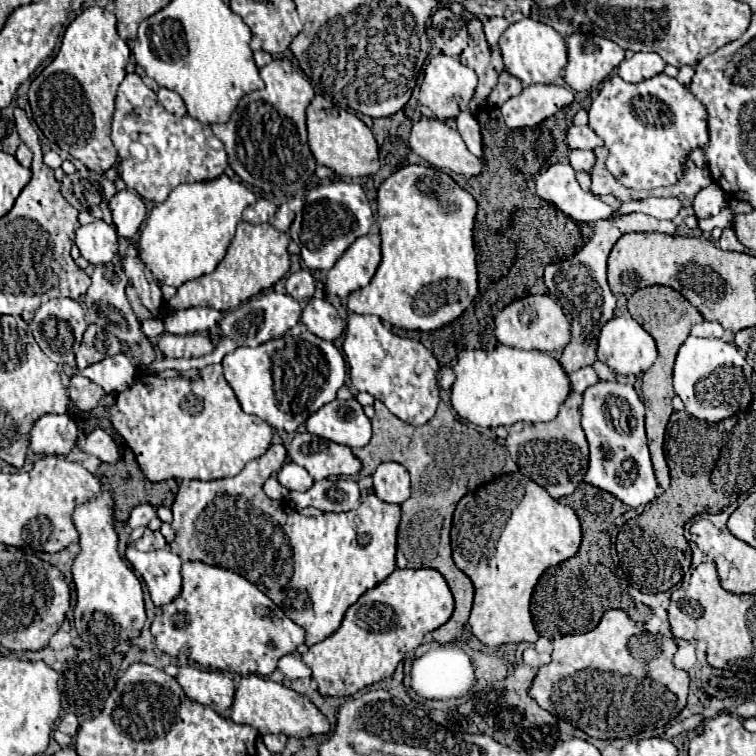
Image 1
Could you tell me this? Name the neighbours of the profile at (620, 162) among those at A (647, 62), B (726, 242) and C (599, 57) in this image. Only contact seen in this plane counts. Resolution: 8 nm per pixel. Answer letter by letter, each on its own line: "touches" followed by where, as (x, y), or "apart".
A: touches (637, 82)
B: apart
C: touches (603, 80)

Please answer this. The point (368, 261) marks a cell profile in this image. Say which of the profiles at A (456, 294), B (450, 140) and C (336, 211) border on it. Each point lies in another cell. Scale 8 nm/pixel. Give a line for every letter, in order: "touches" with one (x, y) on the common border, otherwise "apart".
A: touches (376, 269)
B: apart
C: touches (348, 247)

